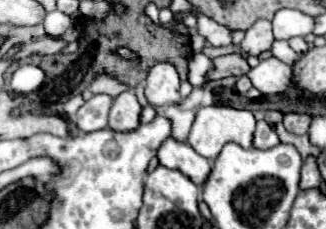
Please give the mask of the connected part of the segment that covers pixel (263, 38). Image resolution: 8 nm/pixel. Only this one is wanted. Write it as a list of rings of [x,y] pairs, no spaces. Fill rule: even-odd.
[[[257,20],[257,22],[255,22],[255,26],[251,28],[251,34],[245,34],[245,38],[247,38],[247,40],[251,38],[251,46],[249,46],[249,44],[245,44],[245,40],[243,40],[241,48],[243,48],[243,50],[247,50],[247,54],[251,54],[251,56],[259,56],[261,52],[265,52],[265,50],[271,50],[271,44],[273,44],[271,22],[269,22],[269,20]]]

